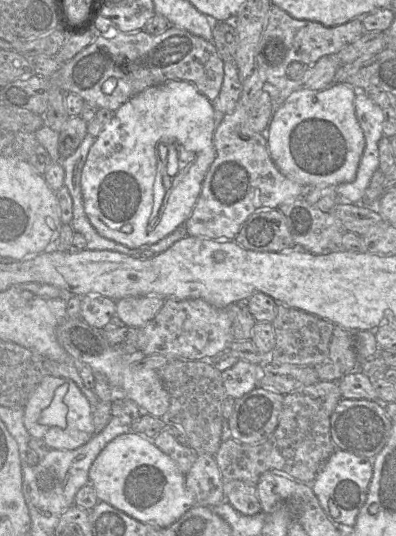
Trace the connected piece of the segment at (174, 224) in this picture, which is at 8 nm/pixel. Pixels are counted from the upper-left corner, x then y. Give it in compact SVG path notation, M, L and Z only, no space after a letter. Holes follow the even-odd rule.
M170 80L152 87L147 88L143 92L129 99L117 109L111 120L105 125L101 133L95 138L91 146L87 159L81 173L81 192L83 197L85 214L95 228L95 230L103 237L124 245L130 249L138 249L140 247L149 247L166 236L173 233L177 228L184 225L189 219L196 202L201 193L202 184L205 176L213 163L216 155L214 145L214 132L215 132L215 114L213 103L192 83L183 80ZM165 168L171 177L171 184L165 188L165 196L162 205L158 211L157 224L153 230L148 230L148 223L153 209L153 185L156 177L156 169Z

